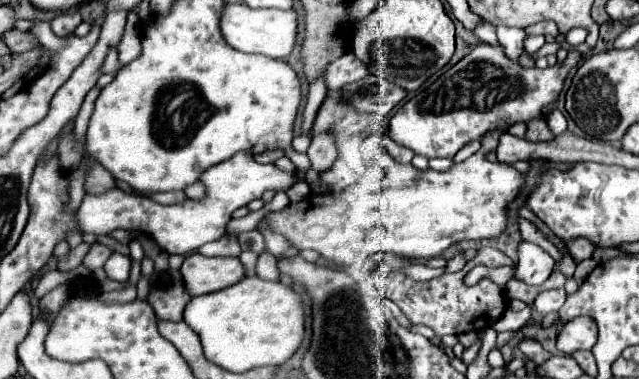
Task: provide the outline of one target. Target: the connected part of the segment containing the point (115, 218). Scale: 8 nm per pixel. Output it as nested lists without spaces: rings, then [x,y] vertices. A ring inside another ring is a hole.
[[[238,153],[210,169],[206,169],[200,177],[206,185],[206,199],[176,205],[158,205],[142,195],[128,195],[122,189],[112,189],[104,195],[84,195],[82,205],[76,213],[82,233],[108,235],[114,229],[138,229],[150,235],[158,247],[170,255],[174,253],[192,253],[204,243],[216,241],[226,233],[226,223],[232,213],[250,203],[252,199],[260,199],[266,191],[286,191],[294,185],[294,175],[280,171],[276,165],[262,165],[252,159],[252,153]]]

